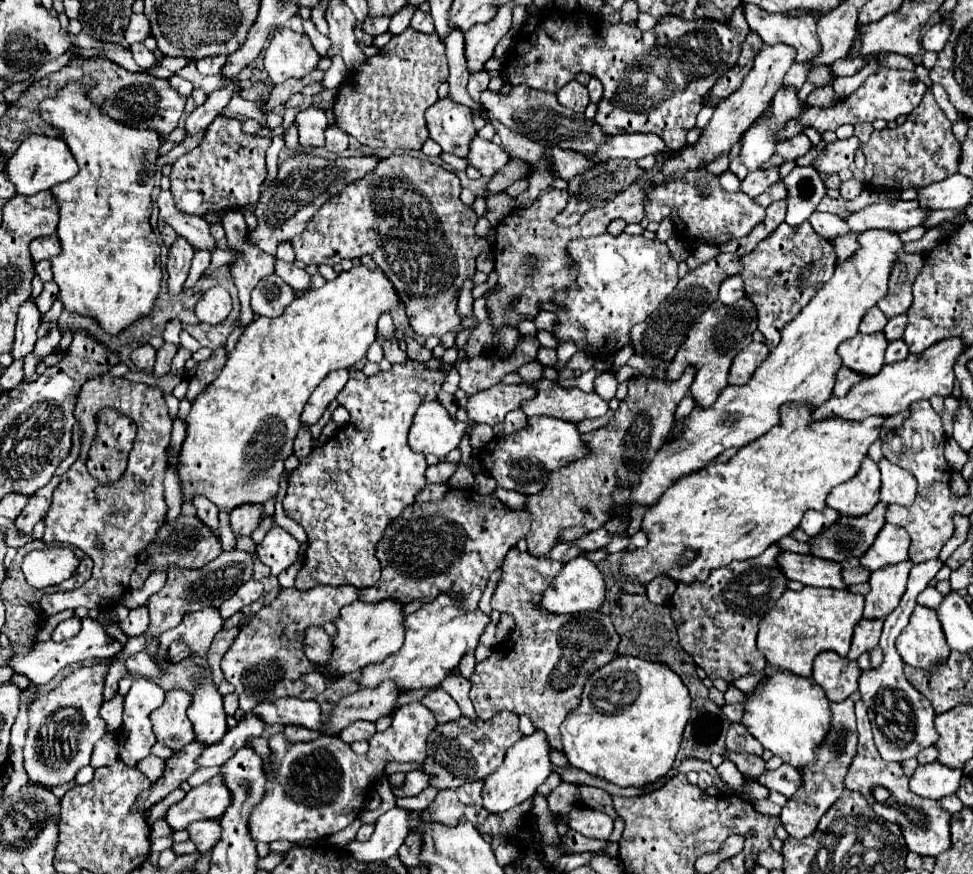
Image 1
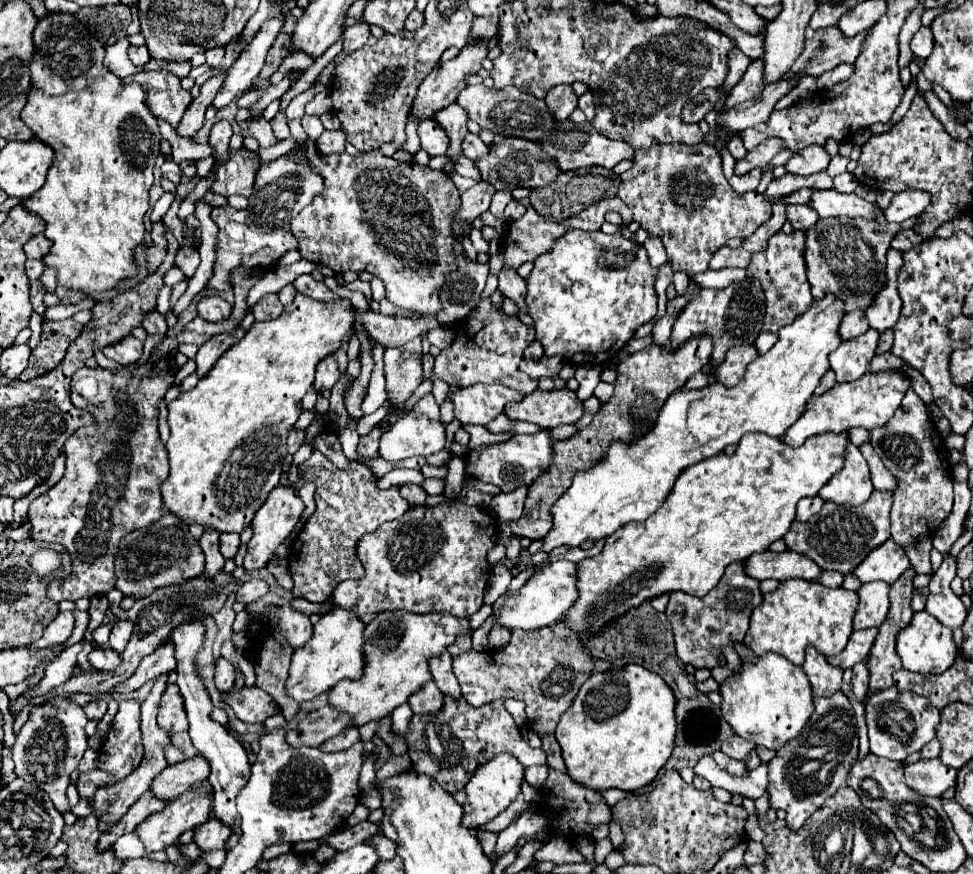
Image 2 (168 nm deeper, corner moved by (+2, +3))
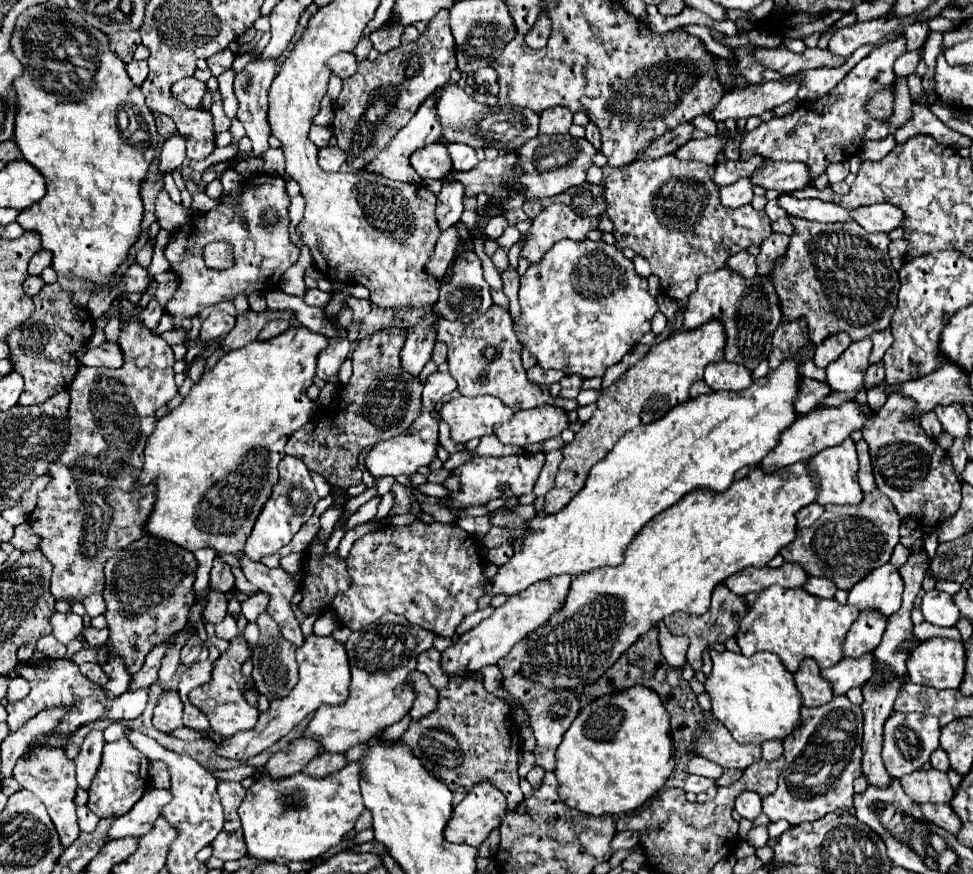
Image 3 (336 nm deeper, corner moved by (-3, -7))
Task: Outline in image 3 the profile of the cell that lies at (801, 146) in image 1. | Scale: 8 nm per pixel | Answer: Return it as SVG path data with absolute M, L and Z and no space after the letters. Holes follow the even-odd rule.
M752 156L750 160L726 160L724 164L716 164L716 174L714 174L714 182L718 186L728 186L734 184L736 180L744 178L744 176L752 176L760 166L764 164L762 156Z

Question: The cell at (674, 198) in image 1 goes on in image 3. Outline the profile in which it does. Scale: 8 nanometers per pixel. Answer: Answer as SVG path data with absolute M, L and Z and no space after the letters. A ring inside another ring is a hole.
M666 154L658 160L636 160L626 168L614 170L608 178L602 180L602 186L606 188L604 196L608 202L606 214L614 222L616 246L620 250L632 248L636 254L646 256L652 266L652 274L660 278L662 292L666 292L670 298L676 298L678 304L684 304L688 296L698 288L702 274L724 268L726 260L732 254L746 250L748 246L760 246L772 230L766 212L758 212L750 204L740 208L722 206L720 188L712 180L714 170L714 164L680 160L674 154Z

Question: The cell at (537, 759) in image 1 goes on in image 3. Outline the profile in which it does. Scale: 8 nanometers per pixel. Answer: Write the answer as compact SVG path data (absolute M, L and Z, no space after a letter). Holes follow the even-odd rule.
M478 782L468 794L466 798L454 808L454 816L450 820L450 824L446 826L446 840L452 840L454 844L470 844L474 848L478 848L492 830L496 830L502 822L502 818L506 816L506 796L490 782Z

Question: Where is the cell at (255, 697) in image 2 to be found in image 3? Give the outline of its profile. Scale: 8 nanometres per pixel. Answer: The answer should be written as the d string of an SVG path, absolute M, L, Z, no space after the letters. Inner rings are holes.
M236 636L234 640L230 640L230 648L226 654L222 654L216 662L214 662L214 670L212 670L212 680L196 690L192 690L188 694L190 702L200 708L208 720L210 720L210 728L216 730L222 736L234 736L236 732L244 732L256 726L260 710L256 706L250 706L244 698L246 690L252 689L248 686L245 677L242 674L242 662L250 656L248 652L248 644L244 636Z

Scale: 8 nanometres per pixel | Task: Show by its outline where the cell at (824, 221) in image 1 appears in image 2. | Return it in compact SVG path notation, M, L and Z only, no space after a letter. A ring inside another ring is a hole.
M787 206L787 220L795 230L805 230L817 222L817 214L809 206Z

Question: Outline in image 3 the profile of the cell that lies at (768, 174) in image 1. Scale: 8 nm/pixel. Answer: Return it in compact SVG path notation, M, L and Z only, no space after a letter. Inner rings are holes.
M750 178L738 180L738 182L730 184L730 186L720 188L720 200L728 208L738 208L738 206L744 206L744 204L750 204L752 198L754 198L752 188L754 188L754 184L752 184Z

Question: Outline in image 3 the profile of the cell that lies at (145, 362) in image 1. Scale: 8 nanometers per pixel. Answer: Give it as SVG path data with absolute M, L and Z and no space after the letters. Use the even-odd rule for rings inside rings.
M104 342L98 348L88 350L80 356L82 366L106 366L106 368L122 368L124 366L124 354L122 348L114 342Z

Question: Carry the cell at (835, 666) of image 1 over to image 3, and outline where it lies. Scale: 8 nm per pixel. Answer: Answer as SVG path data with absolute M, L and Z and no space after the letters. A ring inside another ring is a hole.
M814 658L802 660L800 670L794 674L794 680L802 694L804 706L822 706L834 698L834 690L830 682L820 676L820 668Z

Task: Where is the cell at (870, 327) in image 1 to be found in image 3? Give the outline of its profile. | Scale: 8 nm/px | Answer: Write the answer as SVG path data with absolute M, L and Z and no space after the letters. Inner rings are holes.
M838 332L824 342L818 344L816 354L814 354L814 364L820 368L826 368L832 360L836 360L848 346L852 344L852 338L846 336L846 332Z

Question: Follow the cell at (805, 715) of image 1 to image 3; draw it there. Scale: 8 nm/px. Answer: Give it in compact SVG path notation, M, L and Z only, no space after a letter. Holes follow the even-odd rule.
M712 652L712 674L706 680L706 692L712 698L712 714L744 744L762 744L766 740L784 740L800 726L802 696L794 684L794 674L772 652L754 656L734 652Z

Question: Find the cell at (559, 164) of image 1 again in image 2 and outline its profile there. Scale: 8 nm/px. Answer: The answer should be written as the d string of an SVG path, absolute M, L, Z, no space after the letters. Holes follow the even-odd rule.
M503 138L499 144L491 146L491 152L485 158L477 158L473 164L481 172L481 178L489 180L495 190L513 190L517 186L529 190L543 188L561 174L535 142L523 138Z

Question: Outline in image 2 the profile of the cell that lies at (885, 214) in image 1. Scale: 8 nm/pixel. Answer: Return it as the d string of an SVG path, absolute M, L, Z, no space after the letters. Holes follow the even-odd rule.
M815 190L809 198L809 206L821 216L849 216L849 218L869 218L873 220L873 210L881 212L875 204L859 198L857 194L841 194L837 190Z

